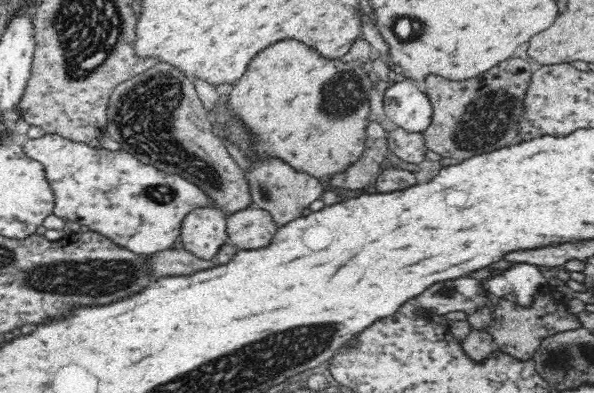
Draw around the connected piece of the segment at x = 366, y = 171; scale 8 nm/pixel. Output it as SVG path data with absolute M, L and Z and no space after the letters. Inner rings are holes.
M377 122L367 125L365 149L360 159L342 172L330 175L329 187L339 189L363 189L375 181L383 170L382 161L390 155L386 131Z

